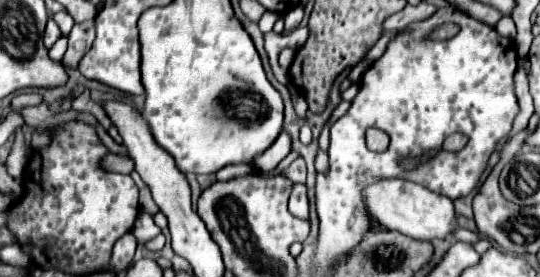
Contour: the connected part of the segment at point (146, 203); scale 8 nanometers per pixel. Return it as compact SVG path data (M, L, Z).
M136 171L132 173L132 179L134 179L134 183L136 183L136 185L138 185L138 189L140 189L140 205L142 205L142 209L144 209L146 213L154 215L154 213L158 211L158 207L156 207L156 203L154 203L154 199L152 199L152 195L150 195L148 185L140 179L140 175L138 175Z

